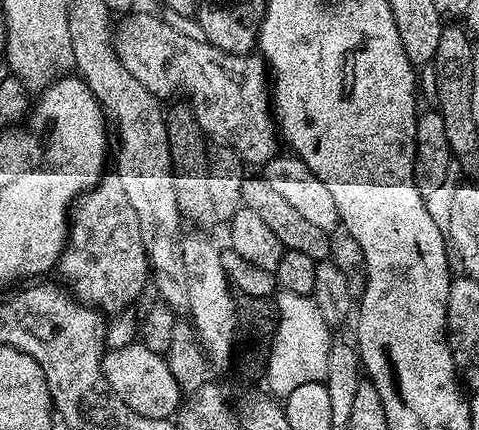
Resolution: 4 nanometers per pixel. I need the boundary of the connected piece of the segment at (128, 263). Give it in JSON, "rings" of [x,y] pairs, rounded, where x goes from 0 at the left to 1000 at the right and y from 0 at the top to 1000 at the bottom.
{"rings":[[[221,402],[154,477],[144,519],[144,556],[136,563],[136,581],[123,612],[125,628],[125,653],[140,667],[142,681],[169,709],[219,735],[265,719],[292,688],[303,665],[307,670],[315,630],[311,607],[303,602],[290,509],[282,505],[282,484],[273,484],[242,402]]]}

